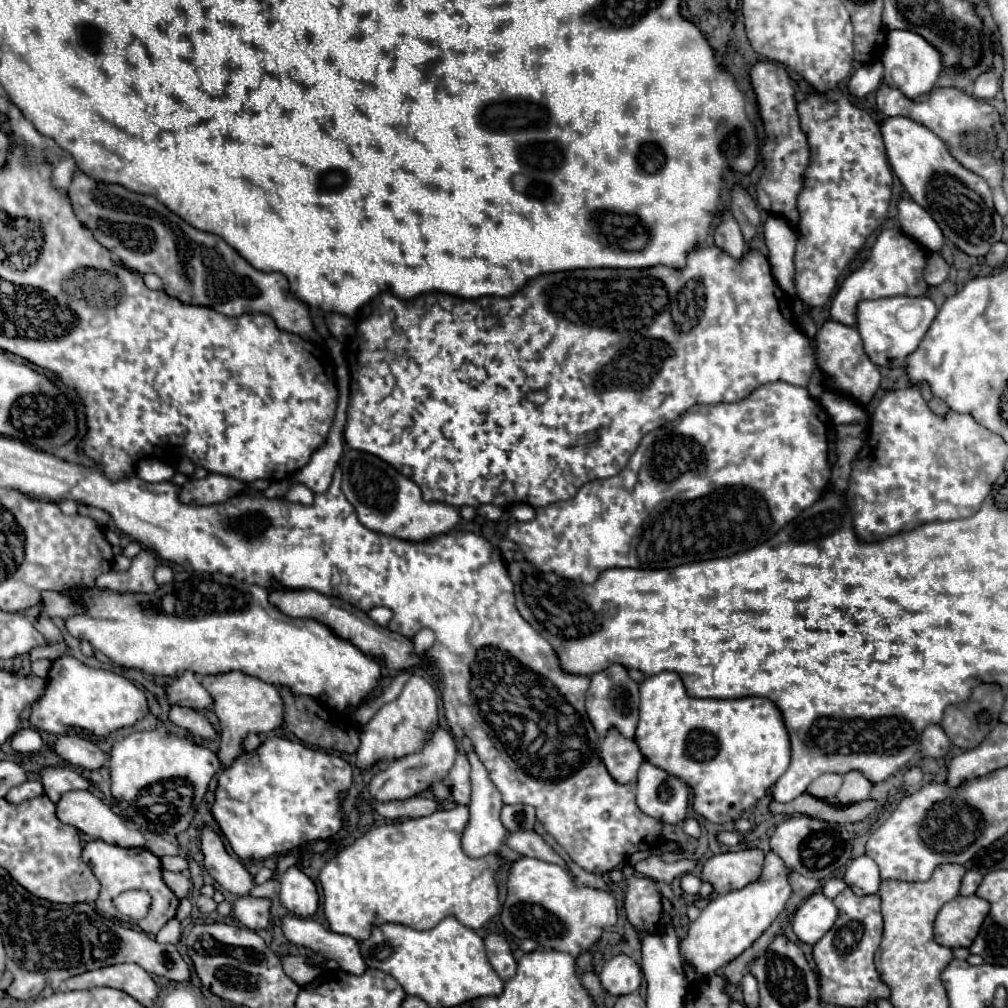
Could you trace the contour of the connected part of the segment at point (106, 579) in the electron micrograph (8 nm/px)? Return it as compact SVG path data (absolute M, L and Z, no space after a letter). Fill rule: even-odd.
M142 549L126 571L114 571L98 575L96 585L118 591L118 593L152 593L158 589L154 581L154 569L158 567L158 557L150 549Z

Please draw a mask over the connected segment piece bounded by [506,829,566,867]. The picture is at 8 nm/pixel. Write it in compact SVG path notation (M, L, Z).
M524 829L510 831L506 835L506 845L510 849L514 849L516 853L520 853L520 855L536 857L536 859L550 861L550 863L566 867L566 863L552 851L552 847L548 843L544 843L544 839L536 831L524 831Z

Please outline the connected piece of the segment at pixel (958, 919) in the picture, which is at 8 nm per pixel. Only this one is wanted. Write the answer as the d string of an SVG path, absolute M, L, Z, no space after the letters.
M978 895L962 897L944 903L934 921L934 941L944 947L970 947L978 929L988 915L990 905Z

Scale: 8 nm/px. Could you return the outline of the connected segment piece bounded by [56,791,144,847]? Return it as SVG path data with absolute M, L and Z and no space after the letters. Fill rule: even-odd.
M68 791L66 795L62 795L62 799L56 803L56 815L62 823L80 829L92 839L102 839L118 847L144 847L144 835L136 829L128 829L128 825L90 791Z

